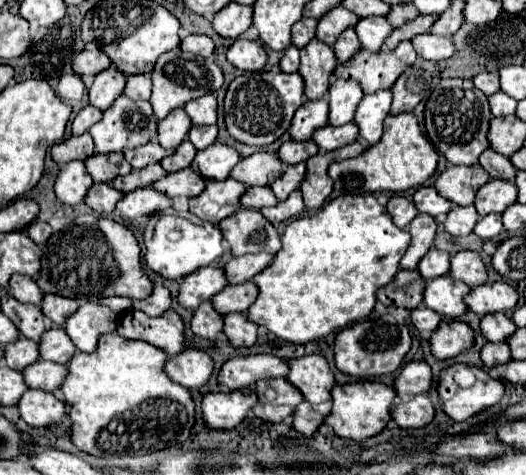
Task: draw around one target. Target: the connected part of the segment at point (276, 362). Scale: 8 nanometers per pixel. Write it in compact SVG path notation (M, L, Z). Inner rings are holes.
M236 355L222 365L218 373L218 383L228 385L230 389L242 389L256 383L258 379L284 377L286 373L286 361L276 355Z

